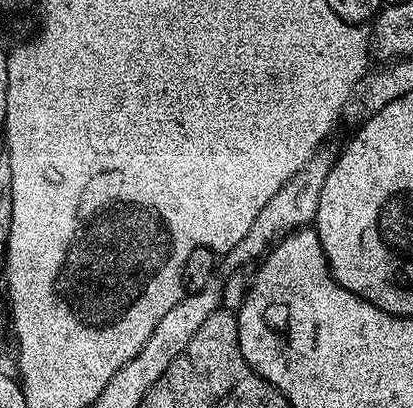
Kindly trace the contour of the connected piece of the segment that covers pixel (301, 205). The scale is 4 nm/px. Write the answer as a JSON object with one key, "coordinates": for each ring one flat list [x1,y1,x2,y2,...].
{"coordinates":[[320,151,312,157,311,162,304,169,297,171,297,175,293,175,293,179,286,181,281,191,277,191,277,195,273,195,273,199,269,199,269,203,261,207,261,215,257,215,257,219,253,221,253,227,249,227,249,233,245,235,245,239,241,239,237,247,226,250,224,257,227,258,224,261,222,258,222,268,224,265,225,270,232,271,243,263,262,258,279,238,287,236,295,229,310,226,317,215,317,203,321,203,321,187,325,187,325,179,329,175,332,164,332,154]]}

